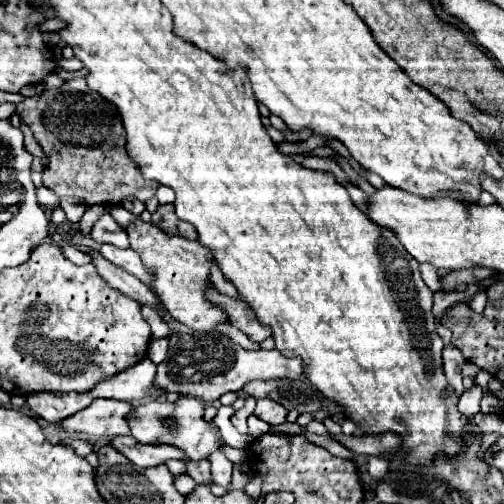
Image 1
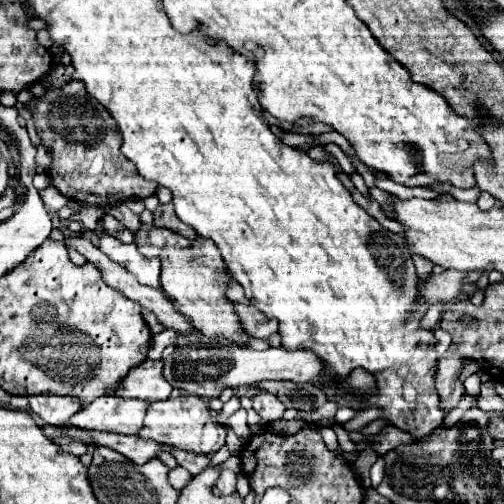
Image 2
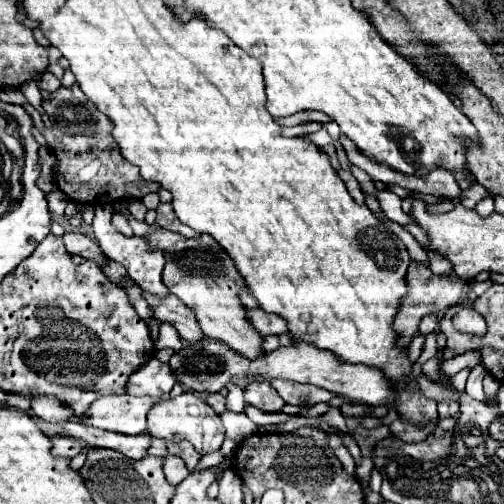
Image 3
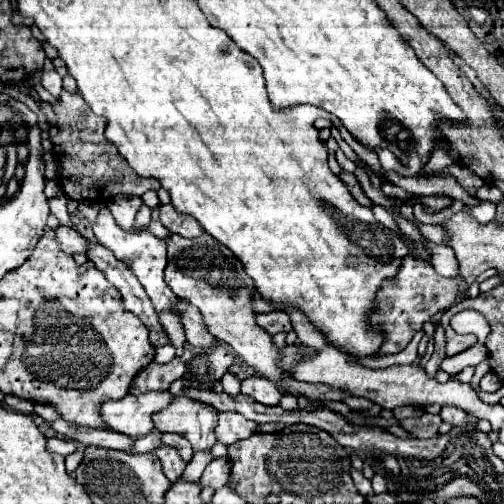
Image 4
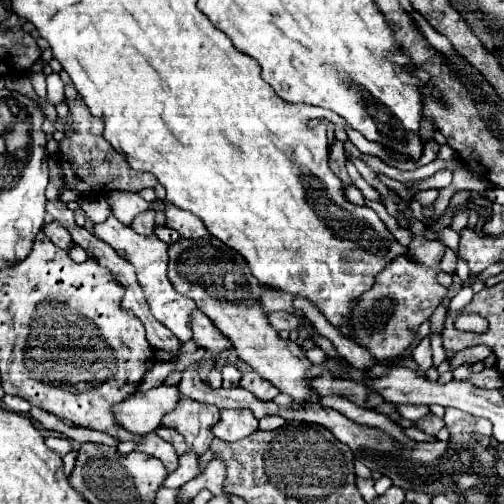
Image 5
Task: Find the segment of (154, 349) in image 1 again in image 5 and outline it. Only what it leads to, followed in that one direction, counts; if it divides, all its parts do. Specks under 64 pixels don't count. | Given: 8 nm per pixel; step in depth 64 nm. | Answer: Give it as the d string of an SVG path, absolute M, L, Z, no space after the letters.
M110 216L106 222L100 222L100 224L94 224L94 234L104 240L106 244L110 244L118 256L126 258L134 268L136 268L136 276L138 276L138 284L142 286L144 290L144 296L146 296L146 302L152 310L152 316L164 324L180 342L188 342L192 338L192 326L190 326L190 320L192 320L192 312L196 310L196 304L178 294L172 286L172 282L168 280L168 244L162 242L160 238L156 236L140 236L136 234L130 226L122 224L120 220L116 220L114 216Z

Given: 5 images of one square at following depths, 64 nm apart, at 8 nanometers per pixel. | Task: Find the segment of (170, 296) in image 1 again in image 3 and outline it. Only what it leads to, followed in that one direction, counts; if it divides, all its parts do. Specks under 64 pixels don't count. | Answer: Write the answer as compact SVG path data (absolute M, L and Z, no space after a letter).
M158 228L146 232L144 236L150 248L160 248L164 252L166 266L162 280L172 294L176 294L186 306L196 312L198 324L204 334L212 340L228 344L248 360L264 358L264 336L252 326L246 316L246 306L240 302L240 294L248 288L246 280L238 272L234 260L224 252L224 248L220 248L220 244L208 234L200 234L198 238L184 238L178 232Z

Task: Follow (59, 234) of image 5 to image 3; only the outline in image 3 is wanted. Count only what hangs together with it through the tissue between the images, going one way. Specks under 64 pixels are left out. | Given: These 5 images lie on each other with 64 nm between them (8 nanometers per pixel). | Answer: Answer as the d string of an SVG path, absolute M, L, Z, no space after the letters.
M66 232L62 236L62 240L64 240L64 246L70 254L80 254L84 258L96 260L100 266L104 264L104 254L102 254L100 246L94 240L90 240L88 236L78 234L78 232Z

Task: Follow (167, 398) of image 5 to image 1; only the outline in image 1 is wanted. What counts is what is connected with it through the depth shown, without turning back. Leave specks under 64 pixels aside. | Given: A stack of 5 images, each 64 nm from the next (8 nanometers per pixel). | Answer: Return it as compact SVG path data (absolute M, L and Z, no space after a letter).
M96 398L92 404L72 416L68 416L62 426L68 432L84 432L100 438L124 436L130 434L130 426L126 414L130 414L134 406L130 402Z

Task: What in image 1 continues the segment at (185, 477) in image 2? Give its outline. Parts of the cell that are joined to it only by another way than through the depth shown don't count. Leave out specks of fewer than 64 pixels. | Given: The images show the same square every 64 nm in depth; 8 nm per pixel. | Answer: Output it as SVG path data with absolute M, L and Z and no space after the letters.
M178 474L176 478L174 478L174 486L176 486L176 490L180 492L180 494L188 494L192 488L194 488L194 480L192 480L192 476L190 474Z

